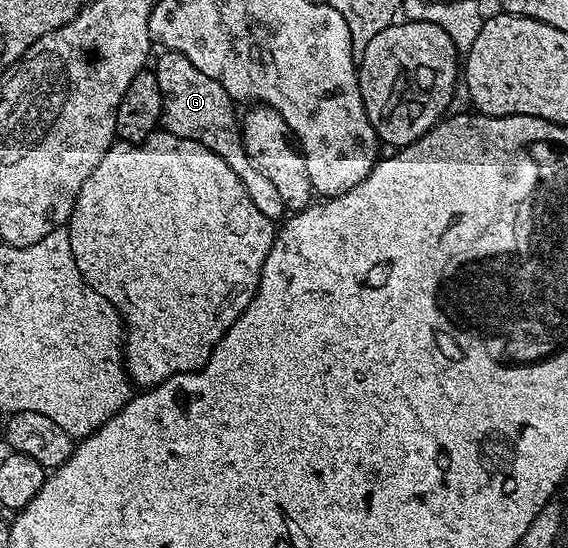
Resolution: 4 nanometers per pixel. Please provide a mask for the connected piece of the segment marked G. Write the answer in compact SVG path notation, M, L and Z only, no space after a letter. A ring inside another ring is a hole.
M164 51L161 54L156 65L154 61L154 72L158 79L158 91L162 91L163 128L182 139L202 143L202 147L226 159L226 167L230 167L230 171L234 171L234 175L242 179L254 207L258 207L258 211L262 211L266 219L274 223L279 222L286 213L282 194L274 188L273 181L266 179L266 175L258 171L254 159L250 159L250 155L246 153L244 140L240 134L242 121L238 113L236 117L237 106L232 96L224 90L222 83L210 79L210 75L202 75L202 71L198 71L198 67L194 67L194 63L186 59L186 55L171 51Z

